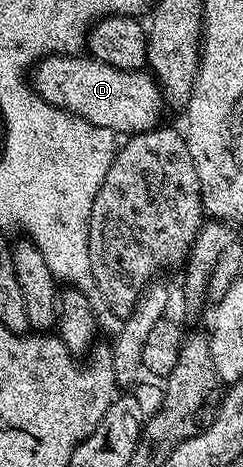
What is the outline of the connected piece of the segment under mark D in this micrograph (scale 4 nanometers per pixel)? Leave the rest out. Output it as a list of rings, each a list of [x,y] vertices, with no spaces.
[[[91,55],[84,57],[44,57],[39,58],[35,66],[36,74],[30,77],[30,84],[46,103],[73,113],[82,121],[89,121],[98,127],[106,127],[117,135],[131,135],[144,133],[148,129],[155,129],[161,124],[160,112],[166,109],[164,94],[160,92],[156,78],[146,71],[133,71],[110,67],[106,63],[96,60]]]

